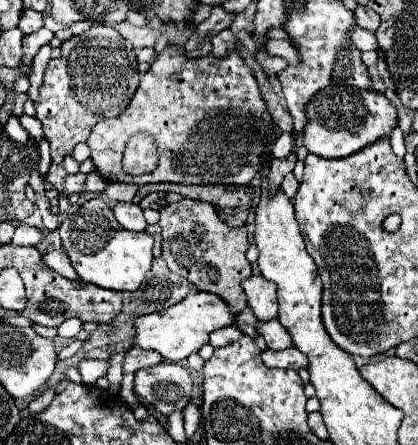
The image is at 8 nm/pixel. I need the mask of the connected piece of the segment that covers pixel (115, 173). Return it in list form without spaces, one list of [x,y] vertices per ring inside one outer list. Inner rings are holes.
[[[168,45],[156,57],[154,65],[142,75],[142,83],[138,85],[128,107],[118,117],[98,121],[98,125],[94,125],[94,129],[90,131],[90,137],[86,143],[92,151],[90,159],[94,163],[94,169],[106,181],[118,181],[118,183],[130,183],[130,185],[144,185],[144,183],[248,185],[252,177],[258,173],[262,157],[268,153],[266,147],[270,147],[278,135],[274,127],[276,123],[272,121],[258,93],[258,85],[238,51],[222,59],[216,59],[214,55],[208,55],[202,59],[188,59],[184,55],[184,49],[176,49]],[[136,133],[146,133],[154,137],[160,161],[152,173],[130,177],[122,173],[122,151],[124,151],[124,145]]]

